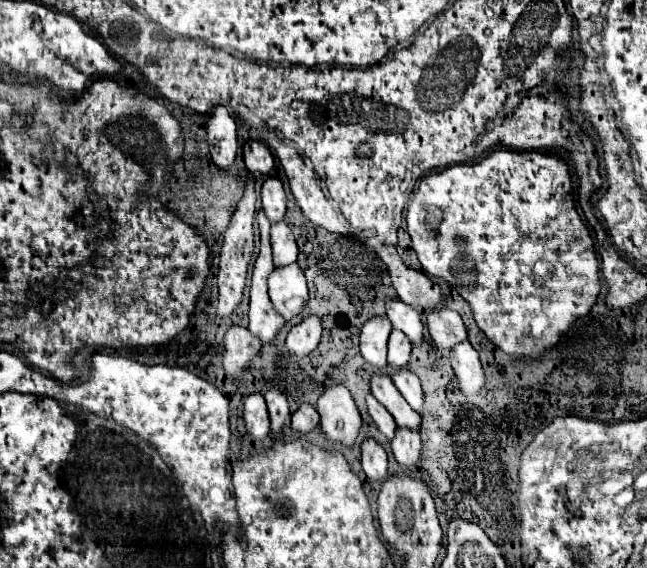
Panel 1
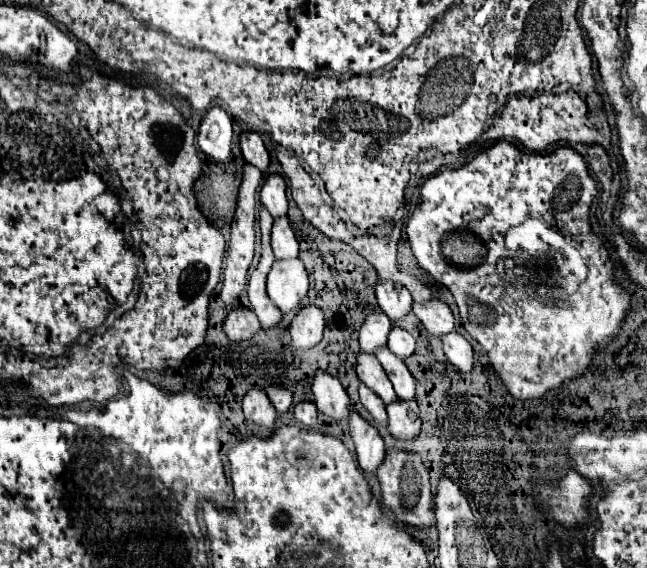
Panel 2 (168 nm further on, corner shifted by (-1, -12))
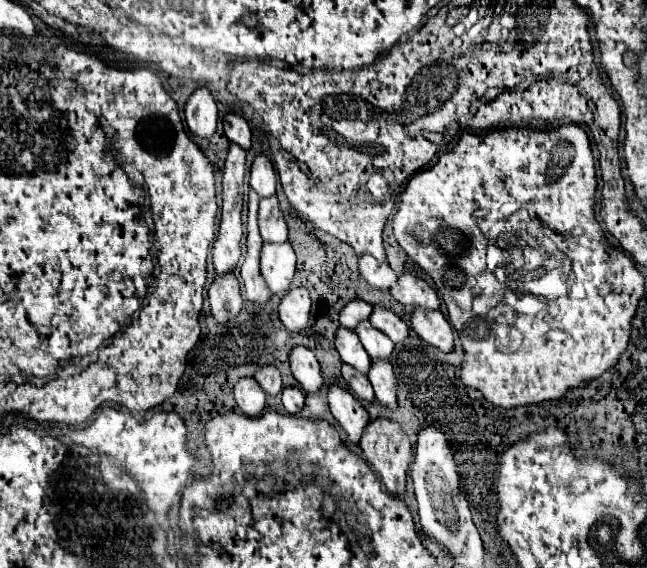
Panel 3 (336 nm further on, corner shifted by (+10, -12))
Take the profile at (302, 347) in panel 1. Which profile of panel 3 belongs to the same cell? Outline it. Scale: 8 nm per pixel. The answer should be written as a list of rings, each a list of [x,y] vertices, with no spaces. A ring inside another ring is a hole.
[[[291,288],[279,302],[279,318],[287,330],[303,330],[309,320],[309,292],[307,288]]]

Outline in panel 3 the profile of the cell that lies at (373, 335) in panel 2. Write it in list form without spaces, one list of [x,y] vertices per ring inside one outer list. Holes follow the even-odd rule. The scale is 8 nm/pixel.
[[[355,298],[355,300],[351,300],[351,304],[345,304],[345,308],[339,312],[339,322],[341,322],[345,328],[353,330],[363,318],[369,318],[371,310],[373,310],[371,304]]]

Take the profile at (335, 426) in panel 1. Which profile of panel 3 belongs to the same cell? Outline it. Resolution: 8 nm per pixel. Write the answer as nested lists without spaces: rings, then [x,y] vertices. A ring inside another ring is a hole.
[[[295,346],[289,354],[289,364],[295,380],[305,392],[317,392],[323,386],[319,362],[315,354],[305,346]]]

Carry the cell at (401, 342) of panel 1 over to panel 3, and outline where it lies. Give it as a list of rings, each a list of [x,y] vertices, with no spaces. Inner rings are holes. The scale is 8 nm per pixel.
[[[373,306],[373,312],[371,312],[369,320],[377,330],[387,334],[393,342],[403,342],[409,334],[409,326],[391,308]]]

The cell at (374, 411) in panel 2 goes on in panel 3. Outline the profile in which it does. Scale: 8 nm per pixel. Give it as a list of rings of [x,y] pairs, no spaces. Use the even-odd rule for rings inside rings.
[[[343,364],[341,372],[343,372],[343,378],[345,378],[345,382],[349,384],[351,392],[353,392],[359,400],[371,402],[371,400],[375,398],[375,396],[373,396],[371,382],[369,382],[367,376],[361,376],[361,372],[357,372],[355,368],[349,368],[349,364]]]

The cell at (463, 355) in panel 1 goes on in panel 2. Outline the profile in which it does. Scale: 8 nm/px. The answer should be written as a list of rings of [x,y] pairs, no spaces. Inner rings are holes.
[[[452,332],[442,338],[442,344],[446,358],[456,366],[456,370],[460,370],[462,374],[470,374],[474,370],[474,350],[464,336]]]

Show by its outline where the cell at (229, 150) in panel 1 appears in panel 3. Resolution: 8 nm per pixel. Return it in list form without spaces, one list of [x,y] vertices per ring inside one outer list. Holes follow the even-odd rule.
[[[197,88],[185,104],[185,122],[193,136],[211,138],[217,130],[217,104],[209,88]]]

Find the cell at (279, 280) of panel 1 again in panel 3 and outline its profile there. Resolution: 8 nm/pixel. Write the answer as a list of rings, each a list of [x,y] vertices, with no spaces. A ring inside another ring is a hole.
[[[289,242],[263,244],[261,274],[273,294],[283,296],[291,288],[291,280],[295,276],[295,252]]]

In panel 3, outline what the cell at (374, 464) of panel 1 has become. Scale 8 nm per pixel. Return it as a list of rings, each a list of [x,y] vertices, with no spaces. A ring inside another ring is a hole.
[[[331,382],[327,388],[329,388],[327,400],[329,400],[329,406],[331,406],[335,420],[343,426],[343,430],[349,434],[349,438],[353,442],[359,442],[361,432],[369,422],[367,410],[363,408],[363,404],[351,392],[343,390],[335,382]]]

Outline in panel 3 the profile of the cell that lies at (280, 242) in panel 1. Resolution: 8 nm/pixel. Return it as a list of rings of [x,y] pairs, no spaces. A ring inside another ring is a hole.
[[[277,196],[259,200],[259,230],[265,242],[285,242],[287,224],[279,208]]]

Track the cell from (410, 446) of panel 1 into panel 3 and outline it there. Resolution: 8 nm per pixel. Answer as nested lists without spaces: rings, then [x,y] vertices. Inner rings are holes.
[[[375,360],[369,368],[369,380],[375,390],[375,398],[387,408],[397,408],[397,380],[389,360]]]

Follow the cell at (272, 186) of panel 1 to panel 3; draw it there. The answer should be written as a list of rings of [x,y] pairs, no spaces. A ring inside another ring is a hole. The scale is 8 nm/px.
[[[263,154],[255,156],[253,166],[251,166],[251,174],[249,174],[249,182],[251,182],[251,188],[259,196],[273,196],[275,194],[277,174],[275,174],[275,168],[267,156],[263,156]]]

